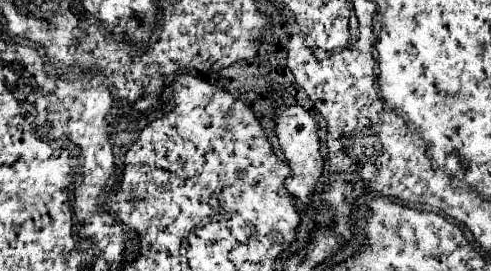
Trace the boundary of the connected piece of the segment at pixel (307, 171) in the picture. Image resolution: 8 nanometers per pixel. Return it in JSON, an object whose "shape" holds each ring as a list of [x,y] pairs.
{"shape":[[[280,103],[274,107],[274,123],[276,123],[276,137],[278,137],[282,157],[290,167],[290,175],[284,181],[284,185],[290,195],[298,197],[302,203],[308,203],[314,183],[322,175],[322,155],[320,155],[320,143],[316,135],[316,121],[304,107]]]}

